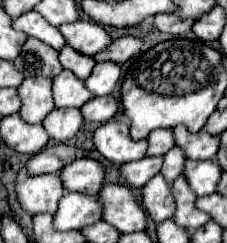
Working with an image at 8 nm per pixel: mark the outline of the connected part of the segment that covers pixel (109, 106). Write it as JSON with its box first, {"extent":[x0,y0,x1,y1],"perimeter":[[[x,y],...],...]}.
{"extent":[79,96,119,122],"perimeter":[[[101,96],[101,98],[91,98],[87,104],[83,104],[83,108],[79,108],[85,120],[91,122],[107,122],[115,116],[115,112],[119,110],[119,104],[113,96]]]}

